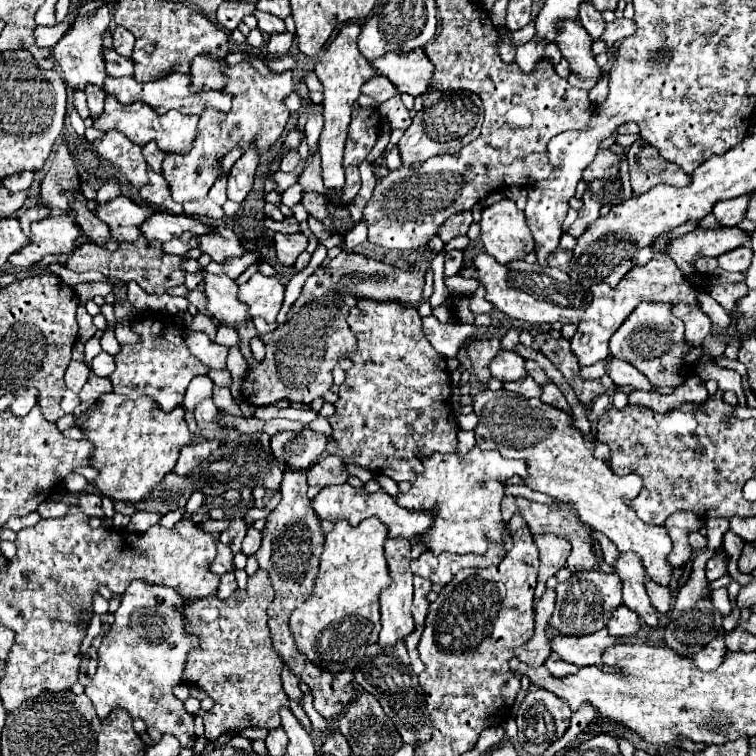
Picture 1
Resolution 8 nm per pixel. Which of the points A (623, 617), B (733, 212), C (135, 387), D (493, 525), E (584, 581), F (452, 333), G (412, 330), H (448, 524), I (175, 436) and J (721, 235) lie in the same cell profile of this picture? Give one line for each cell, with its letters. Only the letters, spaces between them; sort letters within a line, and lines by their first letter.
A
B
C
D H
E
F
G
I
J

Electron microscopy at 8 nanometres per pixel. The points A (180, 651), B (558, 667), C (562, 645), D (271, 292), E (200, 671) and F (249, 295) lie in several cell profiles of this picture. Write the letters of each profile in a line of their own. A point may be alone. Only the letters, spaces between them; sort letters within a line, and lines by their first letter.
A
B
C
D F
E

